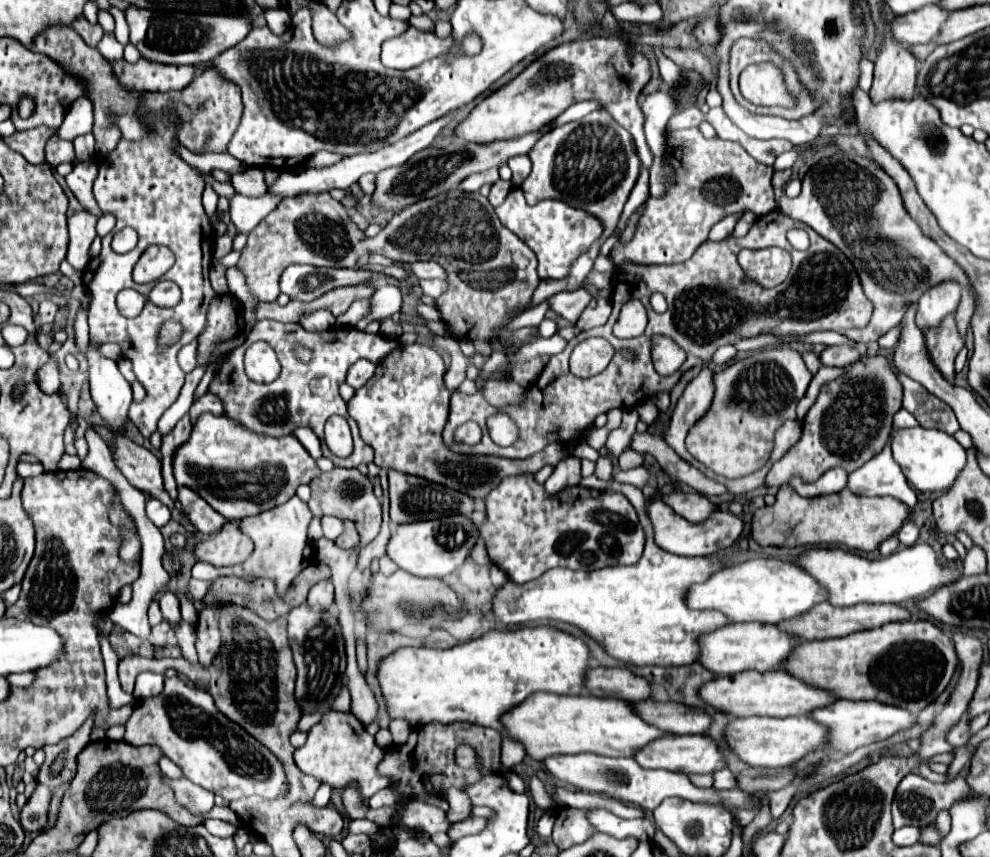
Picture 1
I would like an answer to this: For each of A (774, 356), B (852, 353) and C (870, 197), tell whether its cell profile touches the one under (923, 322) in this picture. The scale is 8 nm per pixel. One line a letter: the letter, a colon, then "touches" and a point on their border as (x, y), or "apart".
A: apart
B: apart
C: touches (939, 285)

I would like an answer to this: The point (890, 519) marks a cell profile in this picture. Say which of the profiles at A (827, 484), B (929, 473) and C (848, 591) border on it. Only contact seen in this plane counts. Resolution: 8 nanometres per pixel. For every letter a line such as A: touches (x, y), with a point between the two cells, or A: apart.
A: touches (813, 496)
B: apart
C: touches (839, 546)

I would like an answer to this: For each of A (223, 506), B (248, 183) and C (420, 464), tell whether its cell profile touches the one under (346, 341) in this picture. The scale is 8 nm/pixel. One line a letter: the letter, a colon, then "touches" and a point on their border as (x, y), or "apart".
A: touches (255, 430)
B: apart
C: touches (359, 431)

